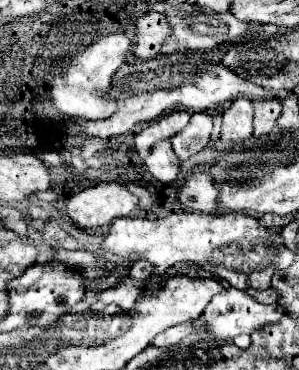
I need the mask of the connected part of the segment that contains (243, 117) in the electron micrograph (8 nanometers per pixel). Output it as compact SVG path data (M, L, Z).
M236 98L228 110L224 110L224 122L220 138L224 142L238 142L252 136L252 106L246 98Z

